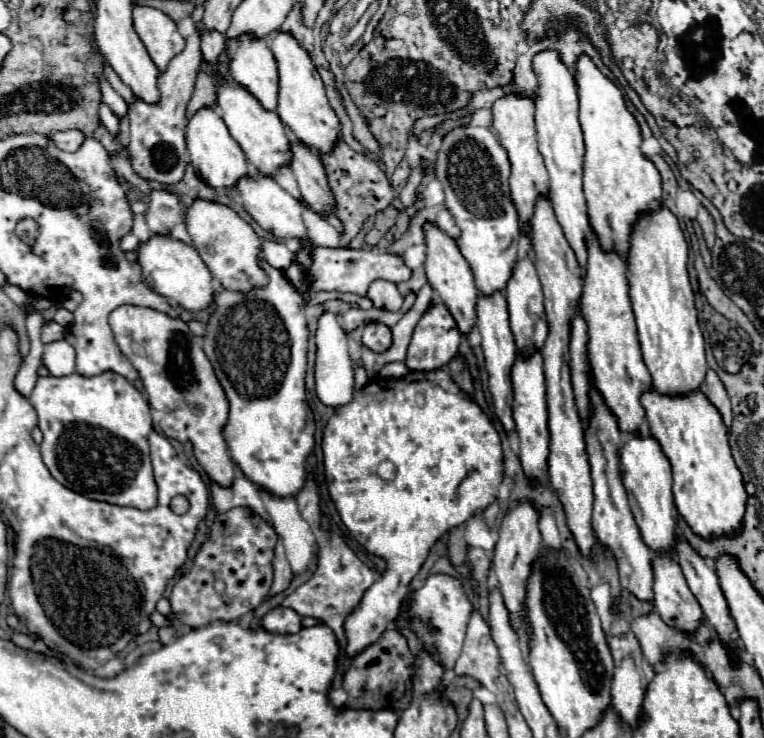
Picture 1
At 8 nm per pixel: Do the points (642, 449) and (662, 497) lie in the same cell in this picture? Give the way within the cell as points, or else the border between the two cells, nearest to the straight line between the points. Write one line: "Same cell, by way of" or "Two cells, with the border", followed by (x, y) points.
Same cell, by way of (654, 473)

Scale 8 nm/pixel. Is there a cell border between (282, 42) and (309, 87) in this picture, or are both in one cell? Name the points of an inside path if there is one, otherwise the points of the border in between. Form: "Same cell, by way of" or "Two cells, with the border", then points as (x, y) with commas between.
Same cell, by way of (302, 78)

